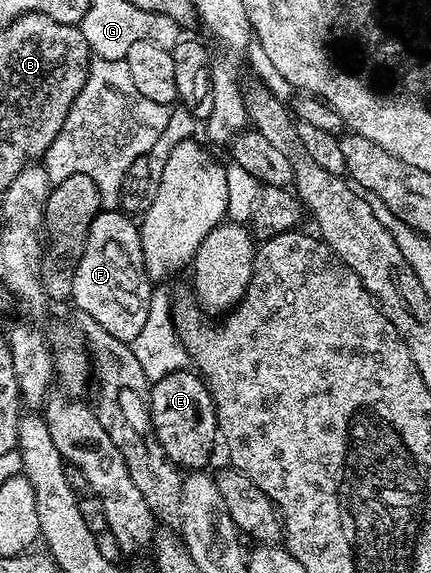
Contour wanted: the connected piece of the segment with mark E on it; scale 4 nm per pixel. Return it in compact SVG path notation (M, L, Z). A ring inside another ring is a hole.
M187 368L151 383L150 393L152 399L148 409L152 412L152 431L168 459L185 471L203 471L207 467L204 465L212 458L216 442L218 446L216 405L212 403L212 393L204 379Z

